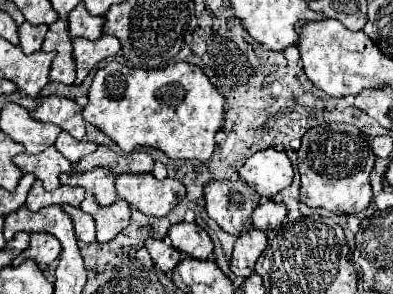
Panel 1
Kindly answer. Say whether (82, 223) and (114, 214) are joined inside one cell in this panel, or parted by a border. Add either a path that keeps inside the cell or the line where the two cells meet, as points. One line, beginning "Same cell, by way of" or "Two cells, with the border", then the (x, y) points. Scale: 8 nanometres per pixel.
Two cells, with the border (79, 207), (85, 213), (88, 213), (91, 217), (93, 217), (93, 221), (96, 227), (96, 240)

